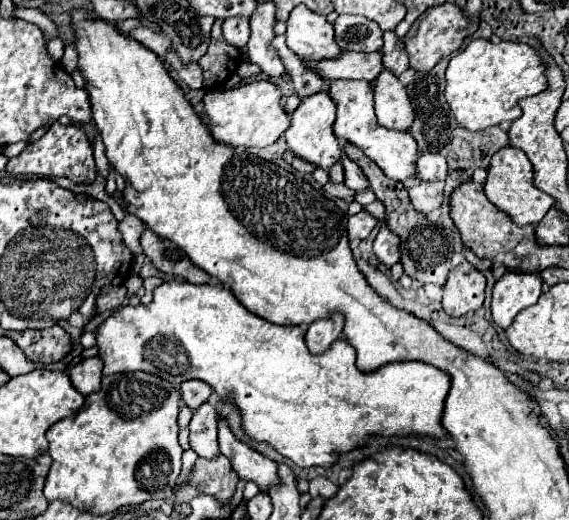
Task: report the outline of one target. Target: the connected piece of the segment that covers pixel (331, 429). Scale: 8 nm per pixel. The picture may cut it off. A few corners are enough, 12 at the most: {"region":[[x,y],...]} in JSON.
{"region":[[168,280],[98,326],[104,374],[202,380],[300,468],[448,438],[450,376]]}

